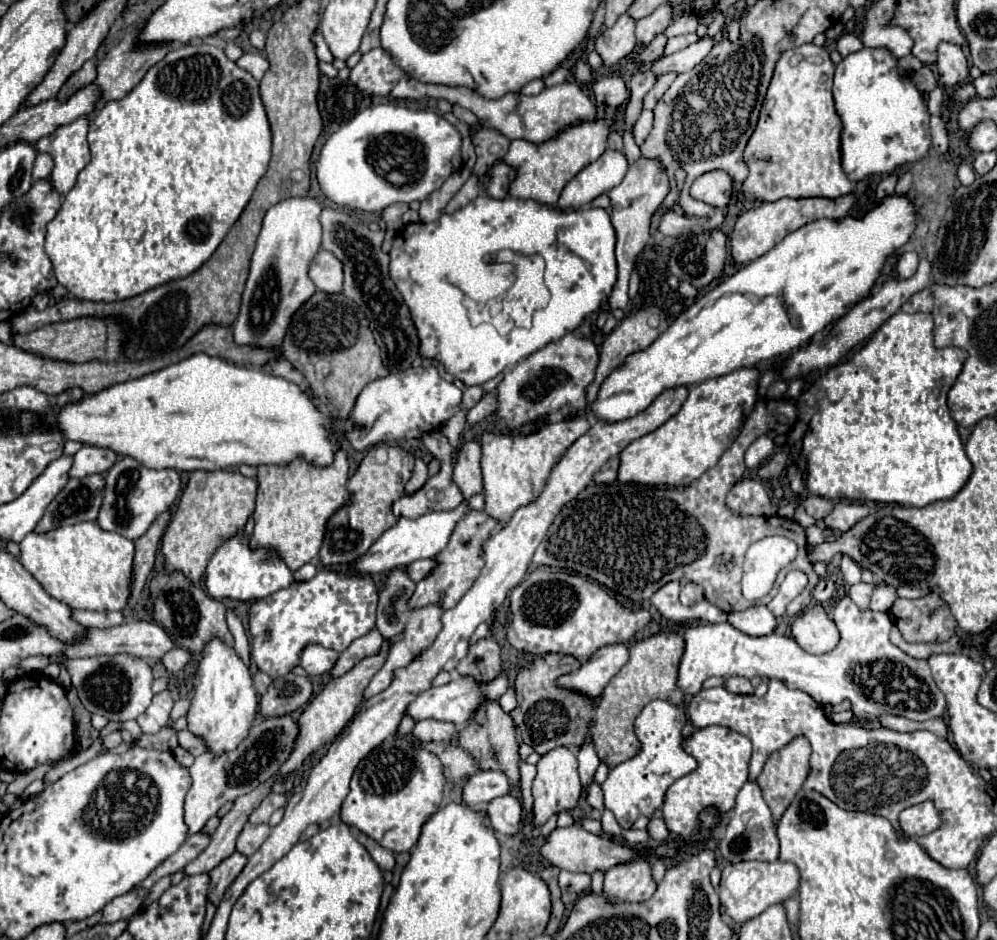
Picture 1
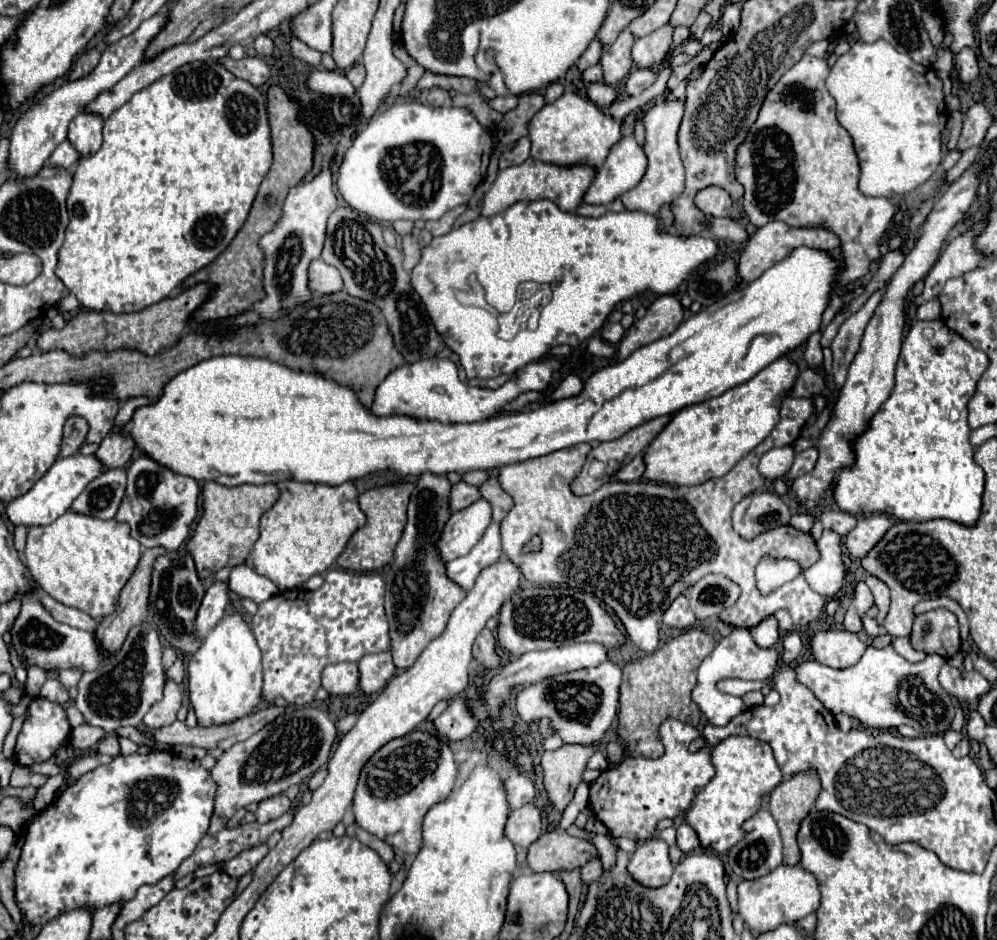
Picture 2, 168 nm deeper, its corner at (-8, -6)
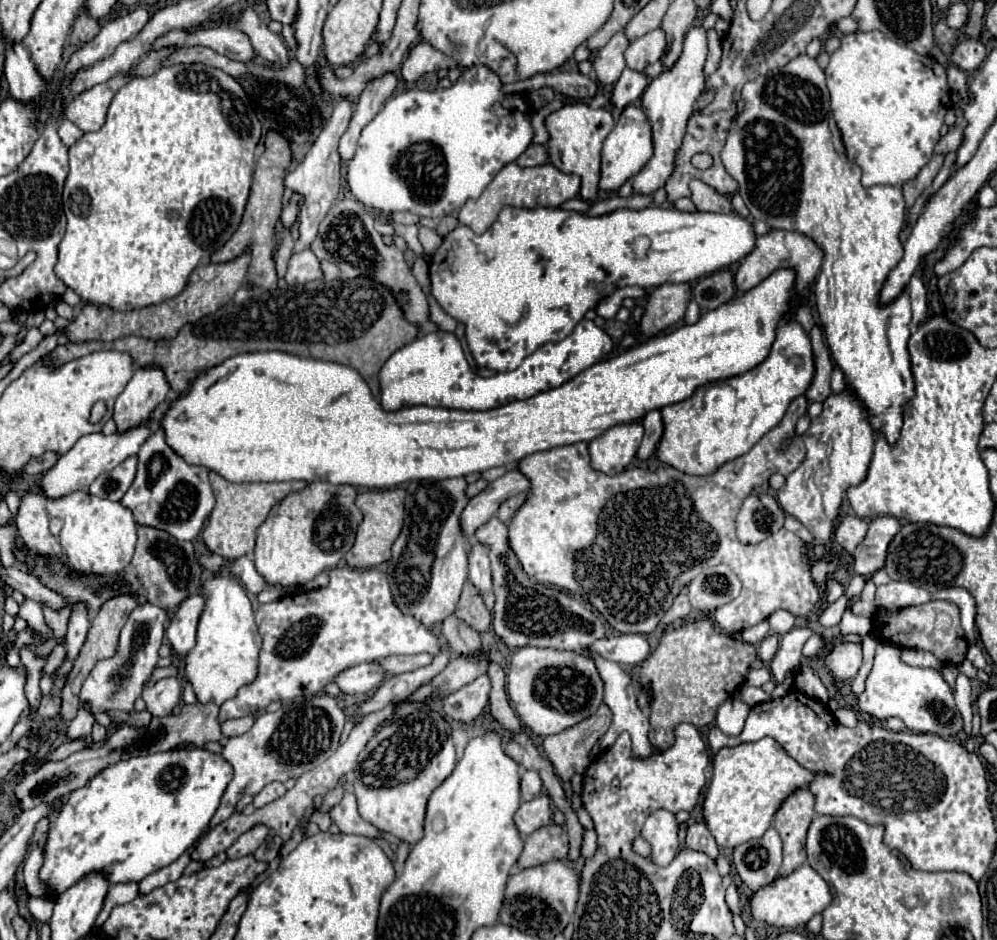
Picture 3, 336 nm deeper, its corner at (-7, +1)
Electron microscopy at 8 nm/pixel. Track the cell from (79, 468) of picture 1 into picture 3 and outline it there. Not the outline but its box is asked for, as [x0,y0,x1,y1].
[113,369,171,433]

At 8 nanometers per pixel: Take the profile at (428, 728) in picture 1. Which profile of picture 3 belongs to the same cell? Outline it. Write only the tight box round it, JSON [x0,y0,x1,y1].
[443,675,491,723]

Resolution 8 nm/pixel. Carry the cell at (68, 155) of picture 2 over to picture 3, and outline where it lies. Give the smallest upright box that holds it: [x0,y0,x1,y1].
[59,119,83,147]

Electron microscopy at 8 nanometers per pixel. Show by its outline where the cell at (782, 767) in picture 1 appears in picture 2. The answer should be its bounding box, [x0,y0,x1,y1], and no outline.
[768,770,820,866]

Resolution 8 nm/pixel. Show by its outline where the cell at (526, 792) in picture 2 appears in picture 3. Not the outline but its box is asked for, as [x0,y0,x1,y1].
[521,771,541,801]

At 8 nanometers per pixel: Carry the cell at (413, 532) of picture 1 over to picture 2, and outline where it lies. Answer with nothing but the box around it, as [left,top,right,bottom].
[438,498,492,560]

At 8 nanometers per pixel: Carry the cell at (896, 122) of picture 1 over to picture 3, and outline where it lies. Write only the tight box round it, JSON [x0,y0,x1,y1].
[825,31,951,189]

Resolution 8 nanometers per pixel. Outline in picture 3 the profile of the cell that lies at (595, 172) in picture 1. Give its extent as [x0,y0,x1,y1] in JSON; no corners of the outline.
[599,107,653,191]

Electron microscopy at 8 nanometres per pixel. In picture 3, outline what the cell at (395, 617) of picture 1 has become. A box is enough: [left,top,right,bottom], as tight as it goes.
[387,477,469,627]

